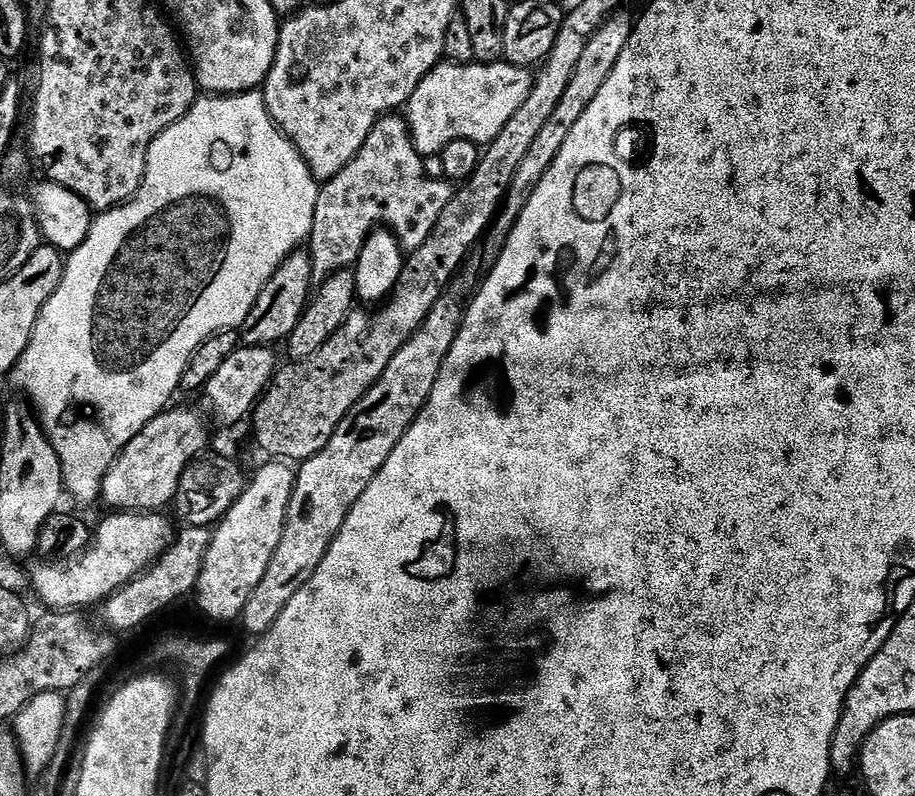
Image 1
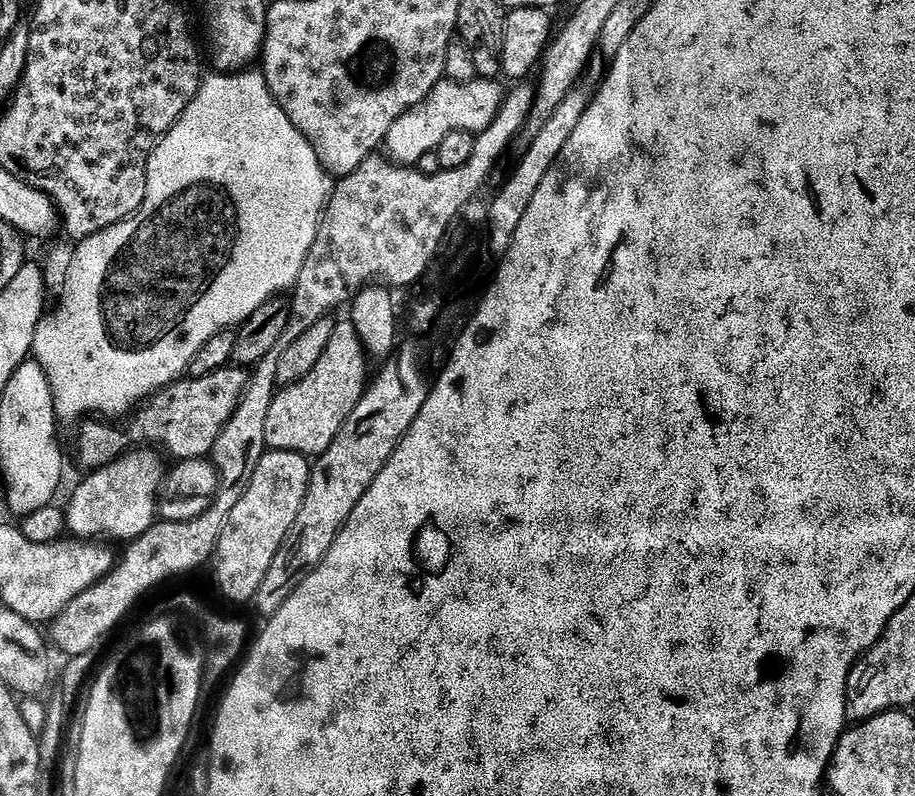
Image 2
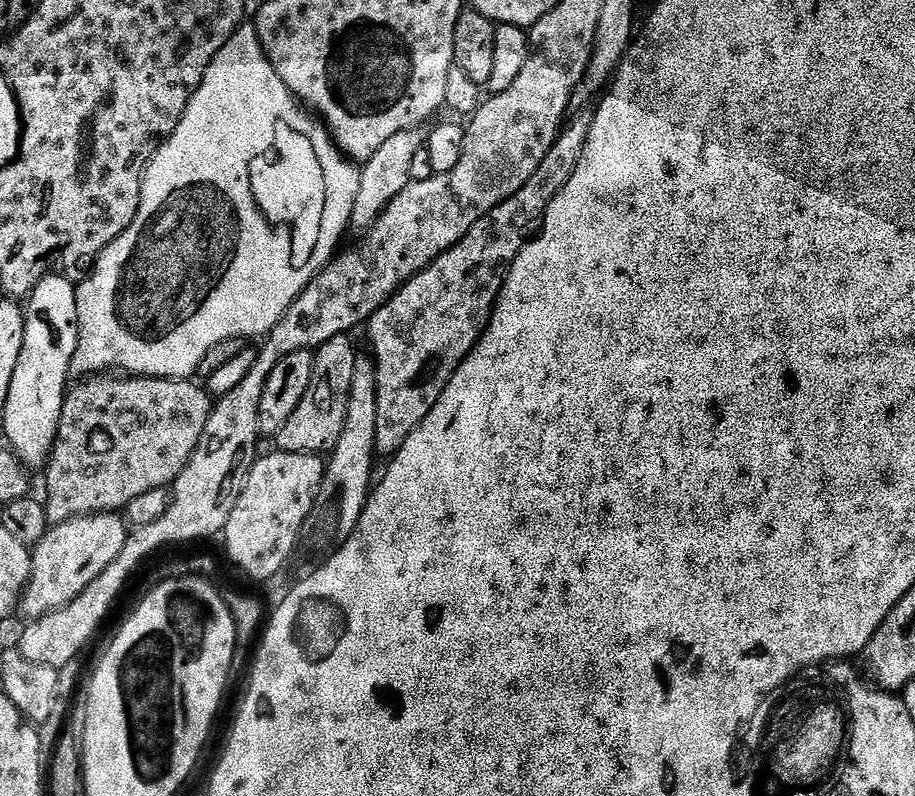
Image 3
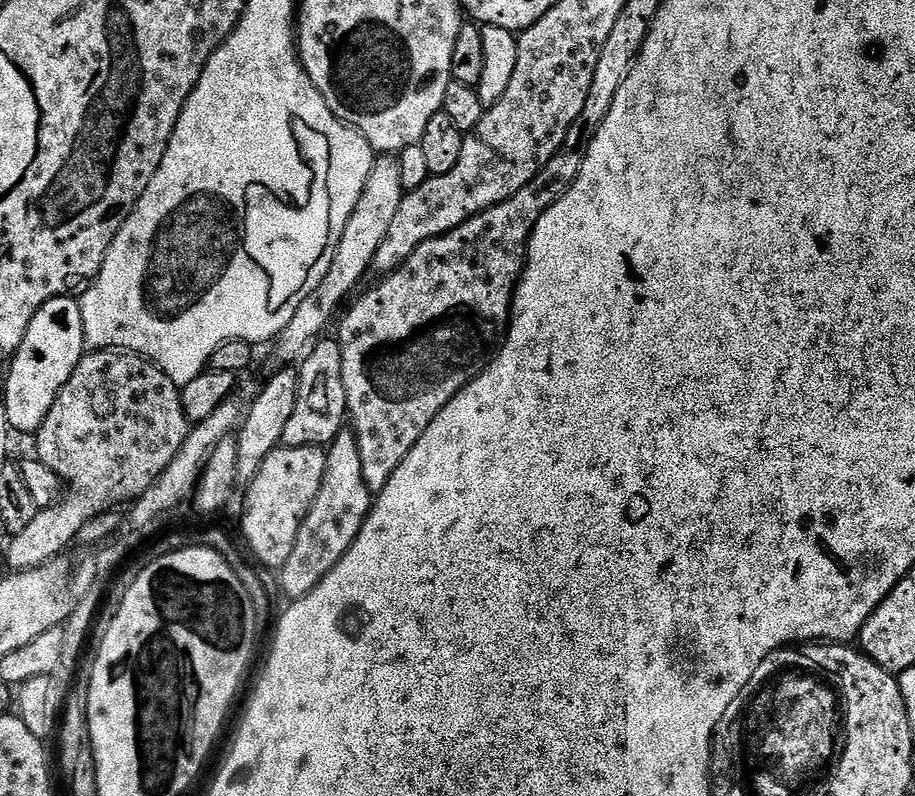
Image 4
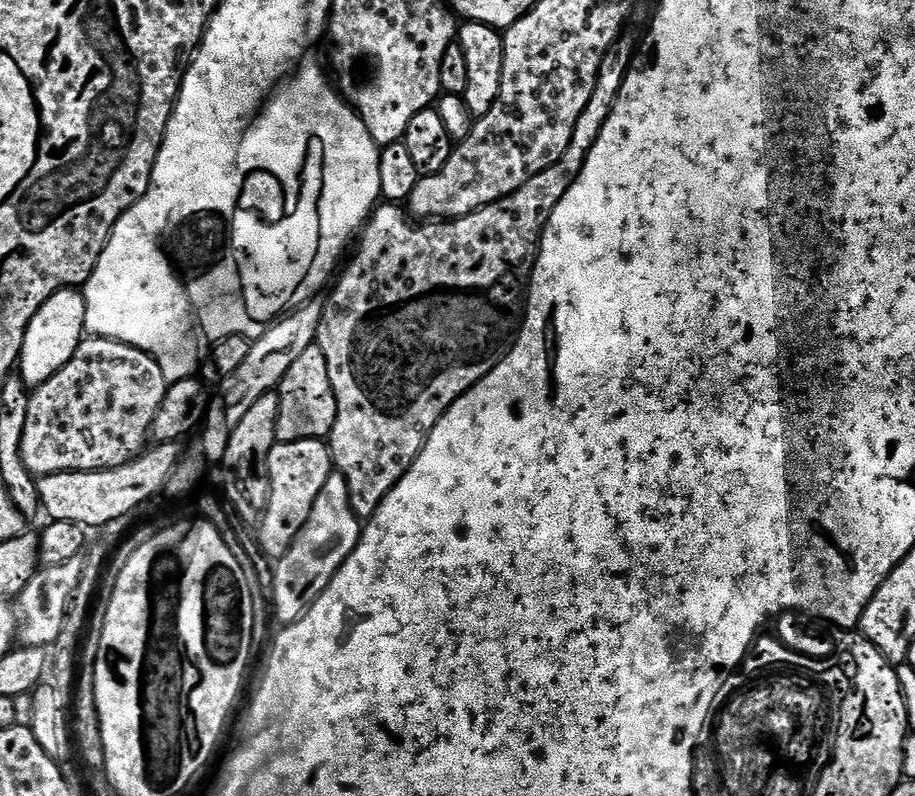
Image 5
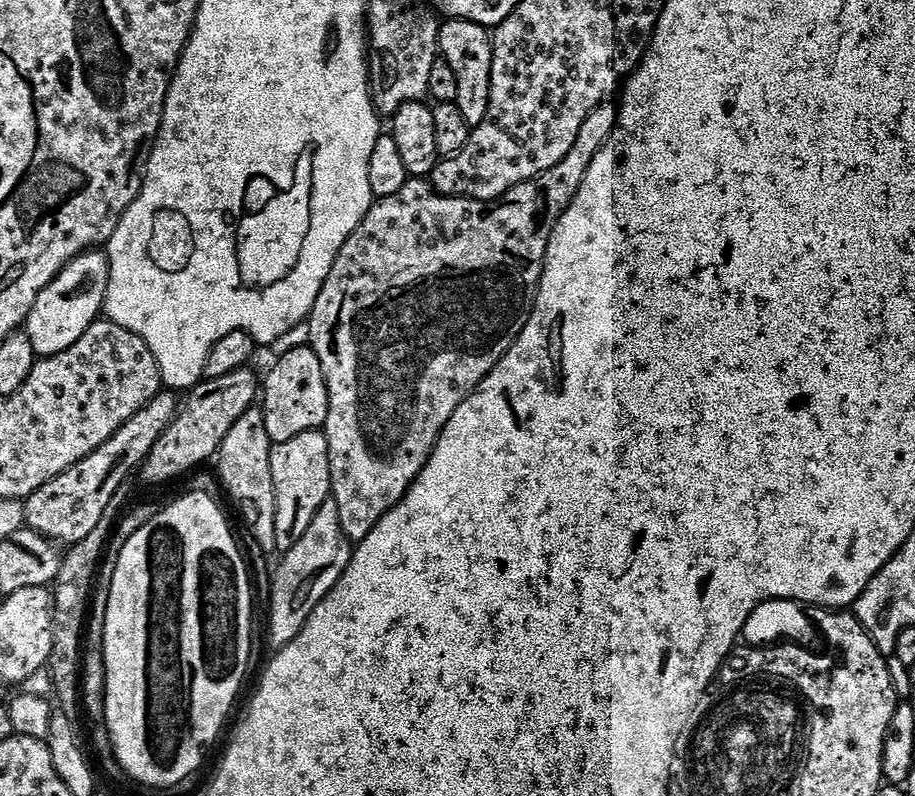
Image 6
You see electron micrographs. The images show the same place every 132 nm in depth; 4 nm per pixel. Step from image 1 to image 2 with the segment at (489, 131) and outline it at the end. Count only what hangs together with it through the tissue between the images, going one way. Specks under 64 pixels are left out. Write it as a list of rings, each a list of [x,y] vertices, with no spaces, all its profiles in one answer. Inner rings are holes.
[[[479,78],[468,84],[458,84],[450,79],[443,79],[434,86],[434,90],[418,106],[411,108],[402,118],[390,126],[386,141],[387,155],[396,166],[416,166],[423,156],[431,157],[436,148],[454,130],[466,130],[479,134],[489,128],[502,103],[502,91],[496,80]]]

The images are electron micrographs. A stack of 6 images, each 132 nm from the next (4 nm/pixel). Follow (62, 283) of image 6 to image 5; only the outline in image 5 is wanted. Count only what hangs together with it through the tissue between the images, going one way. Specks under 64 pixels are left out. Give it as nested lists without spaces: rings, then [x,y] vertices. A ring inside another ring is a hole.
[[[64,288],[40,307],[26,330],[20,351],[18,374],[25,384],[35,386],[46,382],[46,378],[54,378],[54,374],[58,374],[58,370],[62,370],[62,366],[74,358],[74,350],[78,350],[81,340],[86,336],[85,318],[86,302],[80,290]]]

